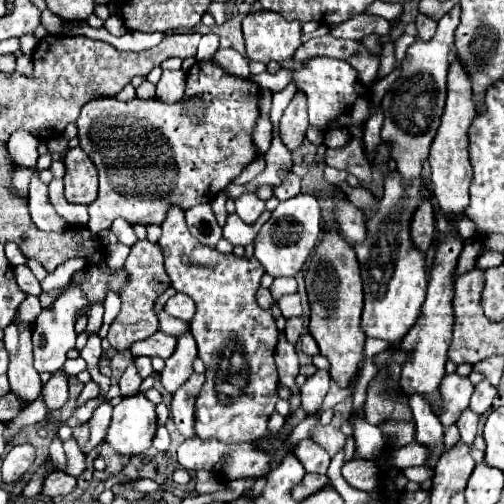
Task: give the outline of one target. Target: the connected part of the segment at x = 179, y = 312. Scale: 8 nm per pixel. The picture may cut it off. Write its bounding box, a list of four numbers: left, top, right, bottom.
[164,293,196,321]

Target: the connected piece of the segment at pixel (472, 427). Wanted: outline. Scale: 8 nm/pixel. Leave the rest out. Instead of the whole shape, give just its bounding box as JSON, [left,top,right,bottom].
[458,409,478,447]

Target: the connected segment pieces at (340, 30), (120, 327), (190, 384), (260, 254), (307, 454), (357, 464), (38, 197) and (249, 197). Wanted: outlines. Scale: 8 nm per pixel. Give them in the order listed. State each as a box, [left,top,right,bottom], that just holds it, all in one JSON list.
[[330,13,390,39],[106,241,170,351],[172,373,204,439],[254,193,320,277],[294,439,330,473],[341,460,378,491],[30,175,68,231],[234,193,264,223]]

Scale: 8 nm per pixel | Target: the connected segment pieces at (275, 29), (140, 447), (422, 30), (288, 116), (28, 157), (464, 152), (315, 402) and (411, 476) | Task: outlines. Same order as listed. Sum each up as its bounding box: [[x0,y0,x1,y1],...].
[[242,11,302,61],[104,393,156,457],[416,13,436,41],[280,91,308,151],[8,131,40,167],[430,57,476,215],[300,371,330,413],[404,465,432,483]]

